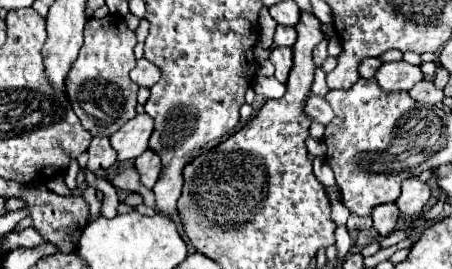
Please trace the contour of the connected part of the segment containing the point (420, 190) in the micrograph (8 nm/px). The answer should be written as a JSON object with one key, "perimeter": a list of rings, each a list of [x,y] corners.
{"perimeter":[[[408,178],[402,184],[402,194],[398,196],[398,200],[394,204],[402,216],[414,218],[424,210],[428,198],[430,198],[430,186],[416,178]]]}

